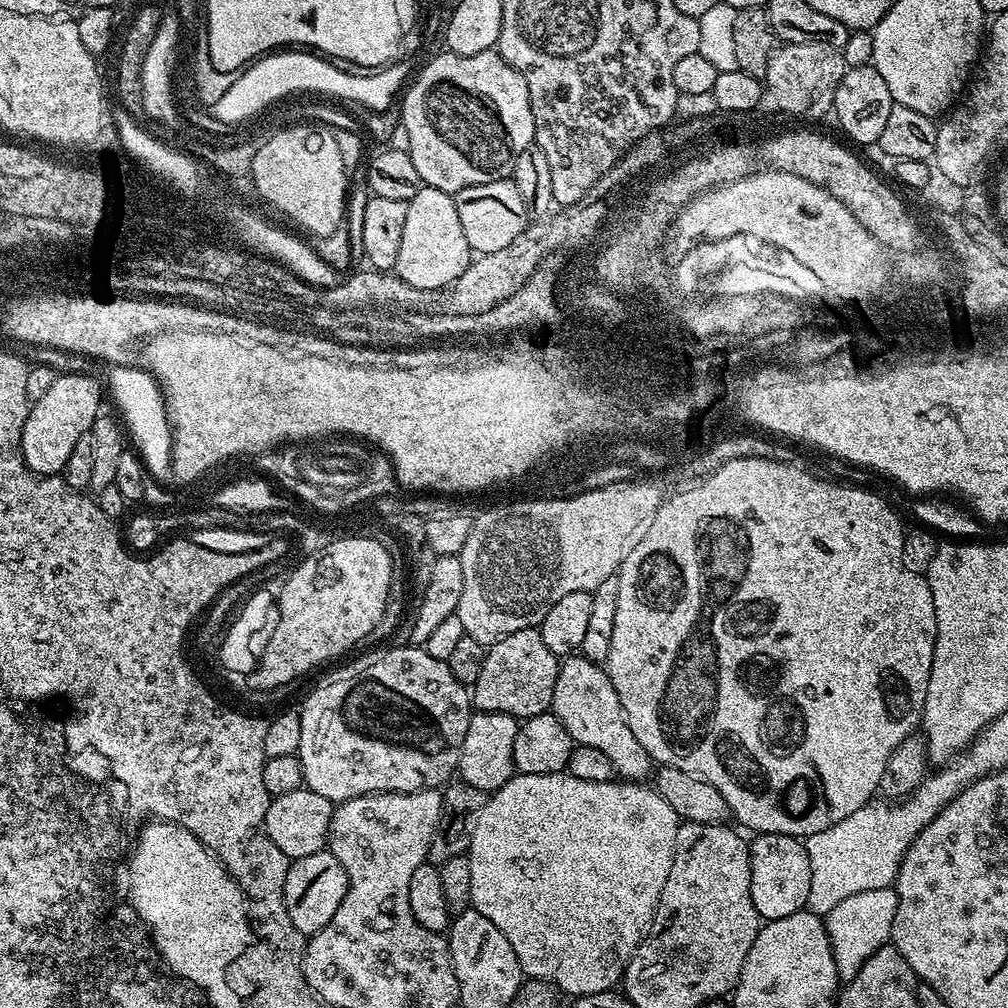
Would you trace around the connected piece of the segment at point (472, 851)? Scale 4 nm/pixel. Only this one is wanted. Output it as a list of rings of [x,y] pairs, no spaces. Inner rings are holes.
[[[567,771],[551,772],[550,774],[516,774],[512,779],[507,780],[497,792],[491,793],[486,802],[486,806],[482,809],[479,816],[476,817],[476,823],[472,825],[472,841],[467,850],[468,865],[470,866],[470,890],[472,898],[471,907],[477,912],[481,912],[486,918],[490,918],[490,922],[494,922],[494,926],[498,926],[498,930],[504,936],[506,942],[511,948],[511,952],[516,959],[519,971],[525,977],[534,980],[546,980],[549,984],[555,986],[561,993],[569,992],[569,997],[589,996],[590,994],[598,994],[599,992],[607,992],[615,989],[621,983],[624,974],[624,965],[627,964],[629,956],[633,955],[636,945],[640,943],[645,935],[646,929],[651,925],[652,918],[656,914],[656,904],[660,900],[662,894],[662,886],[666,882],[666,878],[670,874],[670,866],[672,865],[672,855],[674,854],[674,842],[676,841],[676,830],[678,827],[678,817],[674,810],[670,810],[668,803],[660,797],[651,787],[645,786],[640,782],[582,782],[582,778],[574,778],[569,776]]]

